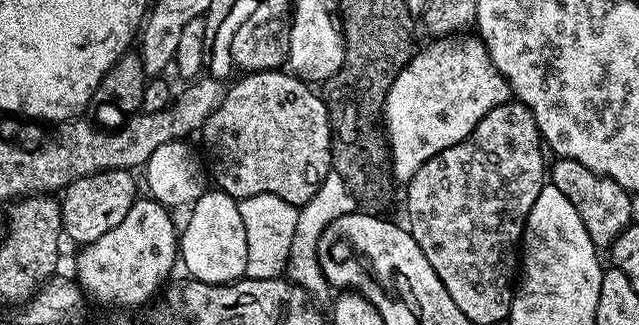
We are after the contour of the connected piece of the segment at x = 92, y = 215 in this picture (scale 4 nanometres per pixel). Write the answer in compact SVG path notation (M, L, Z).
M110 169L78 177L78 181L65 187L60 199L60 225L63 234L67 238L69 235L76 245L83 245L98 241L102 233L110 233L110 229L114 229L114 225L118 225L122 217L126 217L130 205L138 198L134 176L132 171Z

